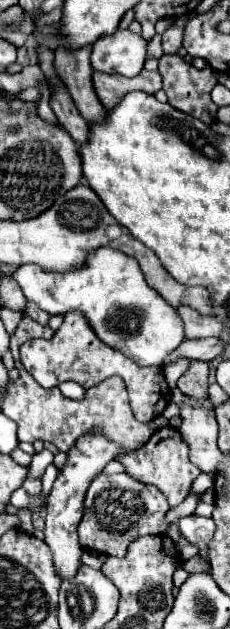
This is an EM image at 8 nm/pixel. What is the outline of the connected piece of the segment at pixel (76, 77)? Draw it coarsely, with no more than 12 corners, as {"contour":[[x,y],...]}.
{"contour":[[91,48],[55,50],[57,74],[87,122],[105,116],[91,82]]}

